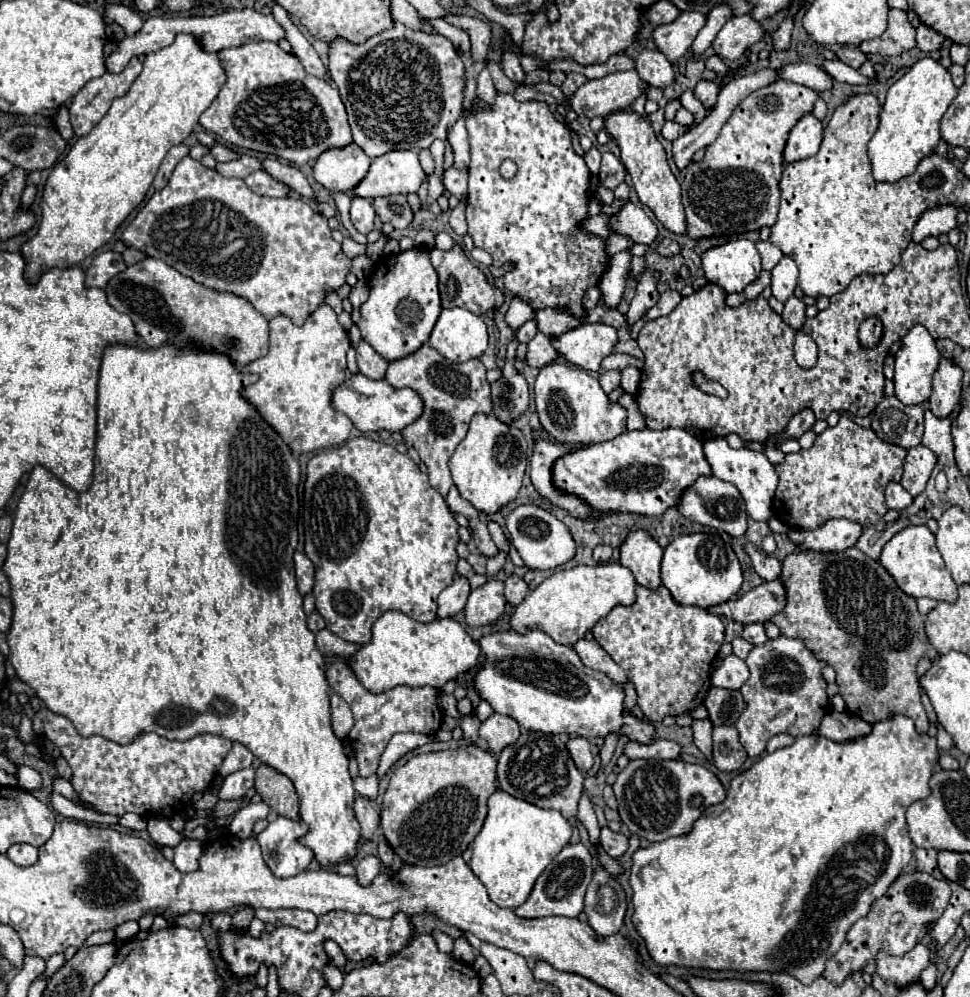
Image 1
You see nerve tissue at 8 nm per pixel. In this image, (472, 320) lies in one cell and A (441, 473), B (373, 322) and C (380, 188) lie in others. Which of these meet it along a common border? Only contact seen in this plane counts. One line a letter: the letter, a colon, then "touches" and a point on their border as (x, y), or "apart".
A: touches (447, 358)
B: touches (434, 325)
C: apart

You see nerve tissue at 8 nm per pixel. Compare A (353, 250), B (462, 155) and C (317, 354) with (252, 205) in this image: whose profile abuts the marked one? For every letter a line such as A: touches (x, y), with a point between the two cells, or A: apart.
A: touches (343, 252)
B: apart
C: touches (291, 319)

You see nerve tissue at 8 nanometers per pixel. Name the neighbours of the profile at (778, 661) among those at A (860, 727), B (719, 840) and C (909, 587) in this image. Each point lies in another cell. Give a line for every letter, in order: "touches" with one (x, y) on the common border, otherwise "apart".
A: touches (821, 720)
B: touches (804, 735)
C: apart

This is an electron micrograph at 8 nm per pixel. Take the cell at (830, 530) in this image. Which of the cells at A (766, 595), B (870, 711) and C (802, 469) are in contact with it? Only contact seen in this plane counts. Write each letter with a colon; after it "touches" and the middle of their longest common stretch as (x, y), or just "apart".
A: apart
B: touches (825, 551)
C: touches (830, 519)

